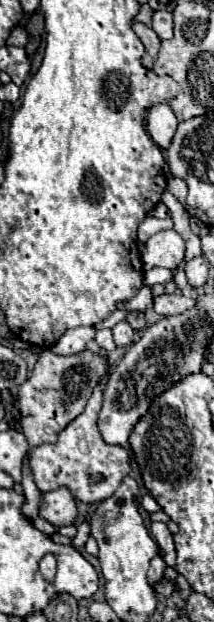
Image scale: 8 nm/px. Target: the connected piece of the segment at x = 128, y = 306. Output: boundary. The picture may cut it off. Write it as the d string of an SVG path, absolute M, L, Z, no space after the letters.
M143 285L141 289L139 289L139 293L133 297L133 299L127 301L125 303L125 311L127 313L133 311L145 311L147 309L151 309L153 307L154 295L151 293L151 287L147 287L147 285Z

